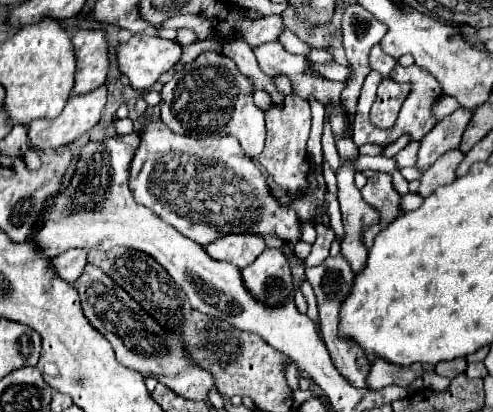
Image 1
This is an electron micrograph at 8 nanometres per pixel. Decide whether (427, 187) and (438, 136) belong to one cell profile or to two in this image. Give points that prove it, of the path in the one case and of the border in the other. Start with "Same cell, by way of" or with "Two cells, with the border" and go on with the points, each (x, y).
Two cells, with the border (424, 172), (441, 155), (458, 148)

